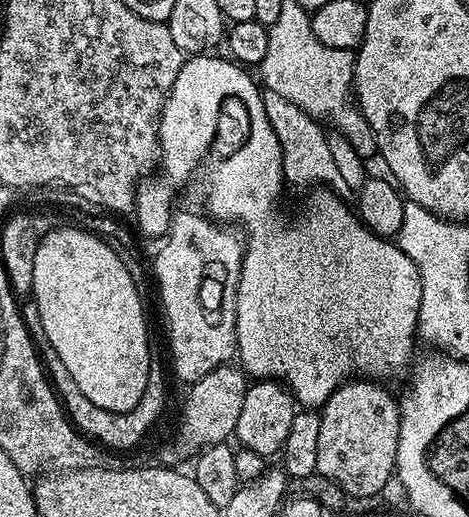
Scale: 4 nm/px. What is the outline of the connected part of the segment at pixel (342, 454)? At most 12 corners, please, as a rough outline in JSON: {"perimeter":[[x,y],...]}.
{"perimeter":[[351,379],[321,406],[318,472],[347,498],[395,476],[398,401]]}

